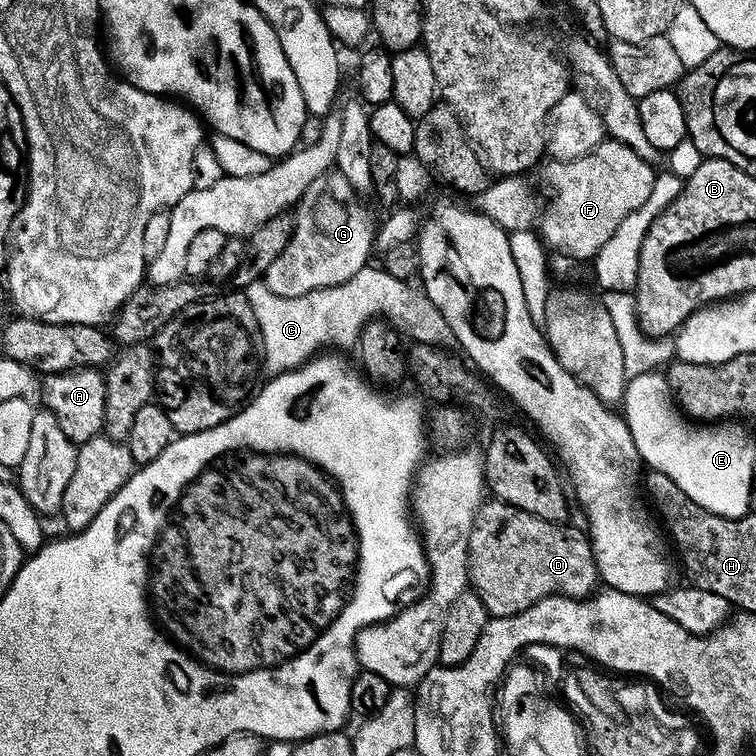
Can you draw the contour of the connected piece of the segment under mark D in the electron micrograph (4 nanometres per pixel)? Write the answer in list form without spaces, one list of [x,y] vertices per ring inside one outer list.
[[[485,499],[470,530],[468,583],[471,591],[482,598],[489,617],[513,616],[547,596],[588,598],[597,591],[598,573],[592,541],[583,527],[571,528],[570,525],[568,522],[546,522],[546,518],[526,514],[526,510],[518,510],[518,506],[510,506],[504,500]]]

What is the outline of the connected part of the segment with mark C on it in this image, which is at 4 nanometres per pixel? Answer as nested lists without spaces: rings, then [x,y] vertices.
[[[365,266],[354,274],[354,278],[346,278],[346,282],[338,286],[310,290],[310,294],[302,294],[298,298],[274,294],[263,279],[243,289],[244,297],[250,302],[250,310],[254,310],[254,318],[258,318],[264,343],[263,367],[267,371],[269,368],[269,373],[279,374],[308,363],[328,349],[355,349],[363,328],[373,318],[383,318],[405,333],[412,332],[411,339],[418,343],[432,344],[445,350],[459,349],[460,343],[458,338],[454,338],[454,330],[450,330],[450,322],[442,318],[434,302],[430,302],[423,291],[416,289],[415,292],[409,281],[386,274],[382,266],[372,267]]]

